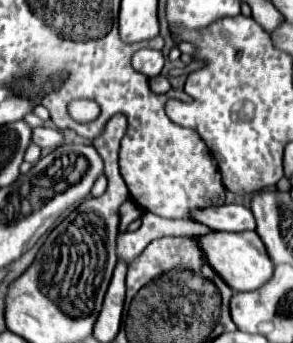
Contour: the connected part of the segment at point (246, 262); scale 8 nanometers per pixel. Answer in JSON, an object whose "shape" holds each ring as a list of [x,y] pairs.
{"shape":[[[209,232],[205,236],[197,236],[197,246],[201,248],[207,264],[233,292],[257,290],[273,274],[273,262],[269,260],[269,254],[257,232]]]}

